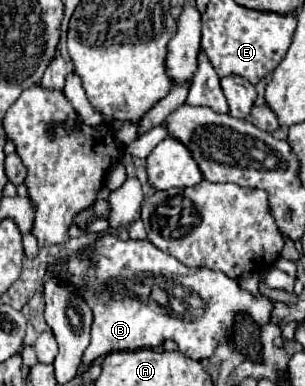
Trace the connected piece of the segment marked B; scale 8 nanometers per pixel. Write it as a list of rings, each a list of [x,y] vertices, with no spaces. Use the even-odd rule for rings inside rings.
[[[108,235],[96,241],[94,253],[90,257],[72,257],[58,265],[54,273],[72,283],[94,311],[92,339],[90,347],[82,355],[82,363],[94,363],[98,357],[112,351],[158,349],[166,339],[172,339],[180,353],[190,359],[208,359],[216,345],[230,335],[236,313],[250,313],[256,325],[263,326],[268,323],[272,311],[272,301],[268,297],[250,295],[248,291],[240,289],[236,279],[230,279],[224,273],[204,267],[186,267],[172,255],[156,249],[150,241],[122,241],[120,237]],[[144,277],[172,279],[174,283],[198,295],[200,305],[194,299],[196,305],[186,307],[186,299],[182,299],[182,307],[176,317],[170,305],[160,305],[152,299],[140,299],[140,295],[126,291],[124,283],[138,283],[138,279]]]

